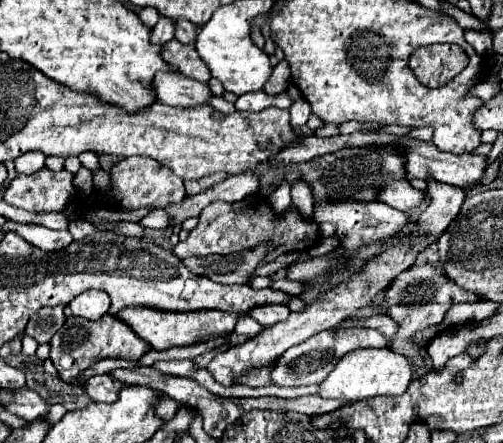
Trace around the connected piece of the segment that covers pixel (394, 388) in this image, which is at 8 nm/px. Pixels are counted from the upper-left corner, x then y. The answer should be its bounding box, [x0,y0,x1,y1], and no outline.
[318,349,412,401]

